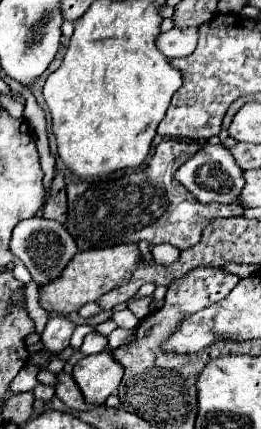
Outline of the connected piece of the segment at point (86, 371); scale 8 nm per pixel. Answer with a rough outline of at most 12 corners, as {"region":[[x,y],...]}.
{"region":[[112,354],[80,358],[72,376],[84,400],[100,406],[124,370]]}

